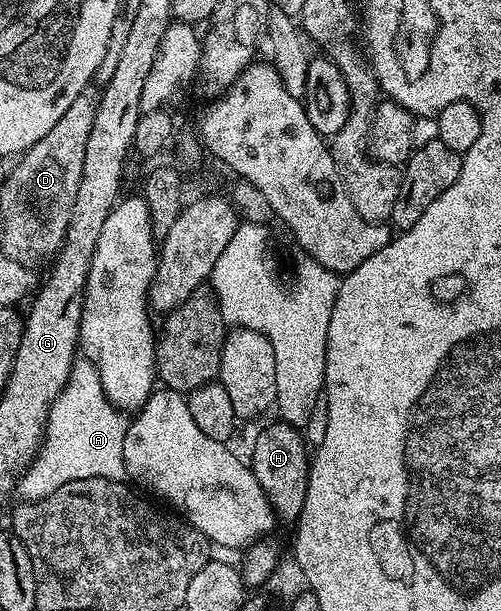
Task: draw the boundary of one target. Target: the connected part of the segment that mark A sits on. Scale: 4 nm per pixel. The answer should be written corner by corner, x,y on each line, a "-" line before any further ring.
84,356
75,357
70,378
60,396
56,396
50,405
38,454
16,484
17,493
22,493
26,502
39,502
72,480
107,478
113,482
123,481
128,474
124,460
126,418
127,415
108,400
100,384
100,372
96,372

